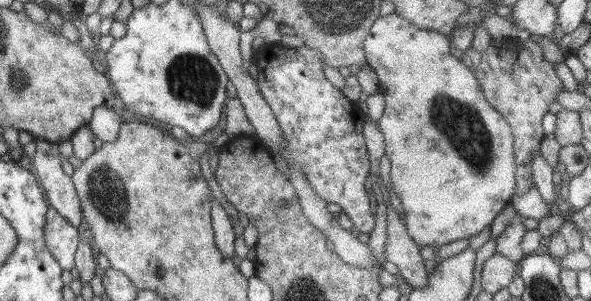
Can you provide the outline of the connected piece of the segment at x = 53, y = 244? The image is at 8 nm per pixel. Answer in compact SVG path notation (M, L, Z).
M53 207L47 209L44 226L44 240L47 249L62 270L75 267L75 252L78 248L78 229L68 223Z

